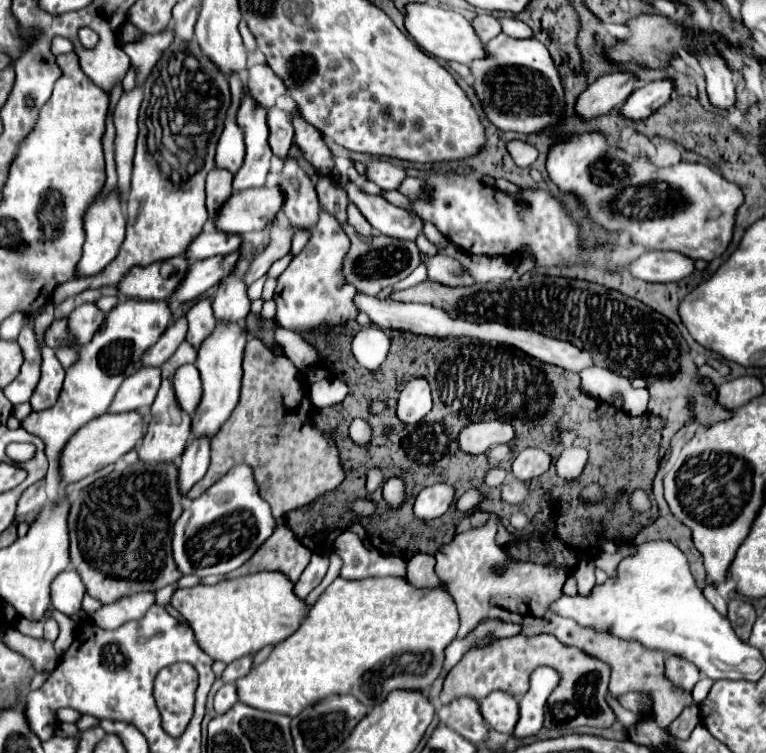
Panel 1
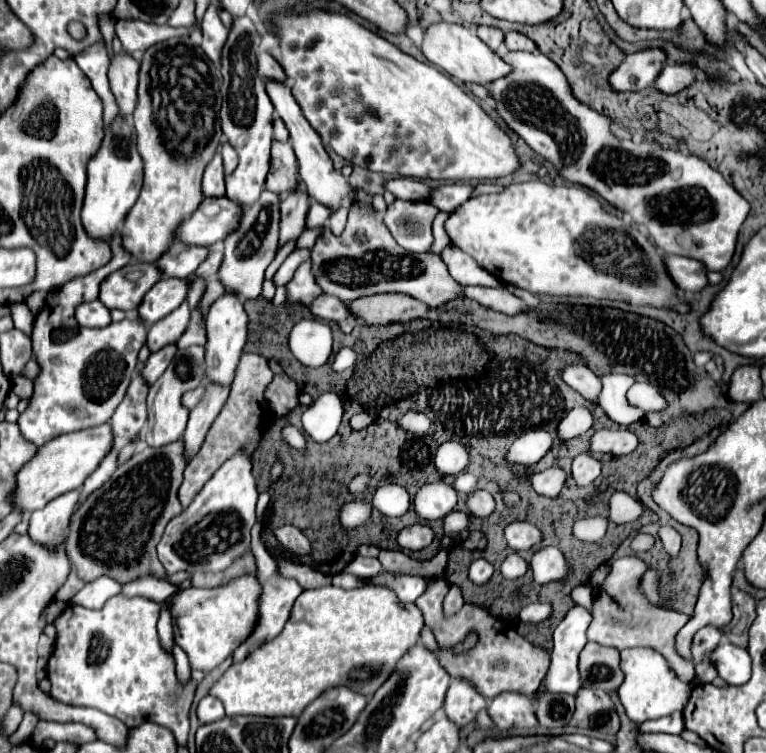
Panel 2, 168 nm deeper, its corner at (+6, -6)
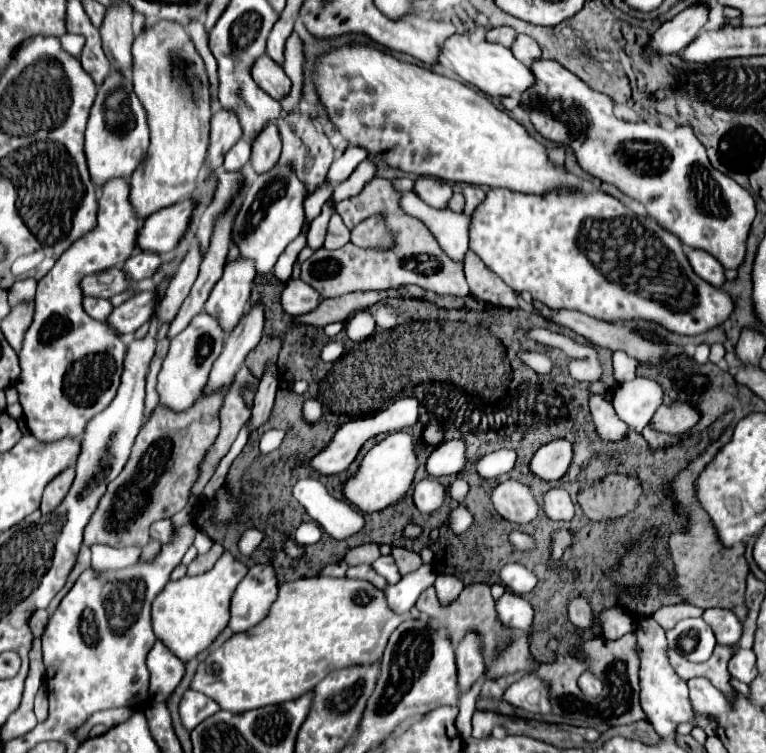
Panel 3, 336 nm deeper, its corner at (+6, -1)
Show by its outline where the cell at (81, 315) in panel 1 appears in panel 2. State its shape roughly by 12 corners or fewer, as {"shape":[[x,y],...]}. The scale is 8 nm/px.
{"shape":[[100,301],[76,307],[82,327],[106,327],[110,311]]}

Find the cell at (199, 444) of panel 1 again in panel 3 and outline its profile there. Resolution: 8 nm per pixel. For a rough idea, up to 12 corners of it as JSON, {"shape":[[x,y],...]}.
{"shape":[[250,304],[216,358],[206,390],[234,382],[264,328],[262,304]]}

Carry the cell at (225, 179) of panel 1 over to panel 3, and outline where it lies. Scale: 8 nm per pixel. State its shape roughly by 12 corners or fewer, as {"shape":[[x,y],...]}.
{"shape":[[212,116],[206,172],[218,172],[224,154],[242,138],[238,116]]}

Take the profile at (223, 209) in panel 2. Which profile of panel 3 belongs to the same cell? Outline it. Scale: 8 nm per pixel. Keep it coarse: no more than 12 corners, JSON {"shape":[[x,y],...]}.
{"shape":[[190,198],[144,218],[138,250],[172,254],[194,212]]}

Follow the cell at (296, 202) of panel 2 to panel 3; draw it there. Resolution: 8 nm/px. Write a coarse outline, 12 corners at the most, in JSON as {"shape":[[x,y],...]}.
{"shape":[[300,110],[278,118],[280,162],[308,192],[334,160],[328,136]]}

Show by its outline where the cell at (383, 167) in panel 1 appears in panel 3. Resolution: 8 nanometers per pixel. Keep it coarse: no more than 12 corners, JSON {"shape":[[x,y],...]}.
{"shape":[[418,178],[414,194],[434,208],[448,208],[450,182]]}

